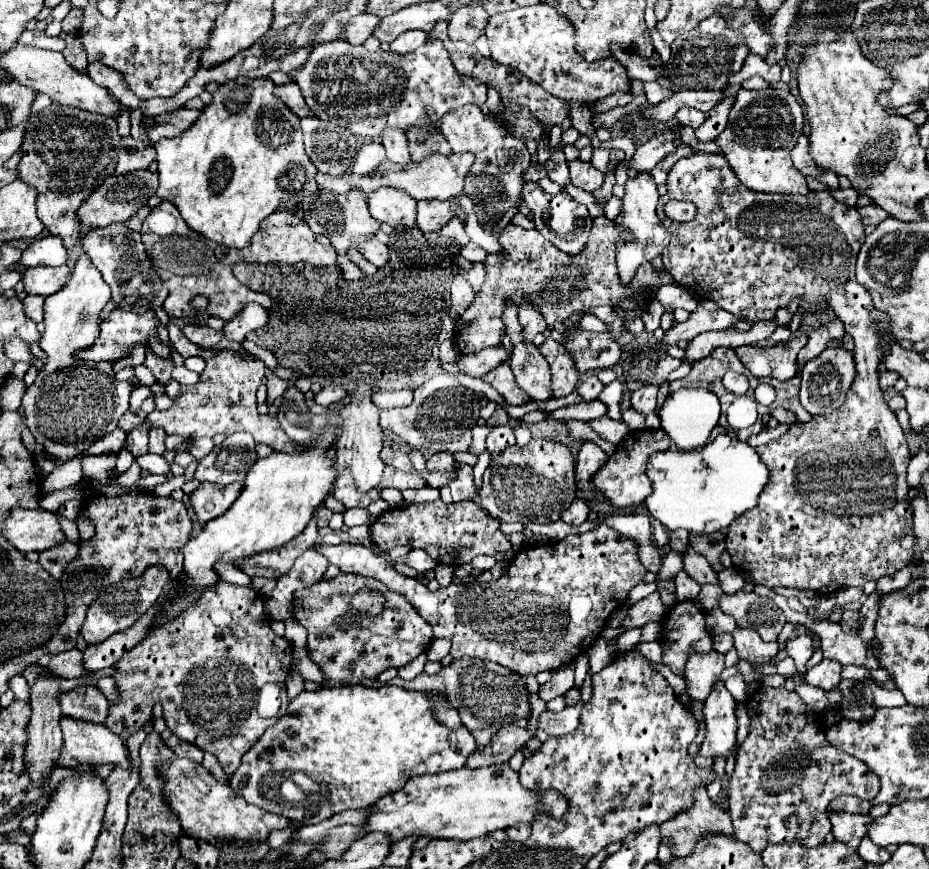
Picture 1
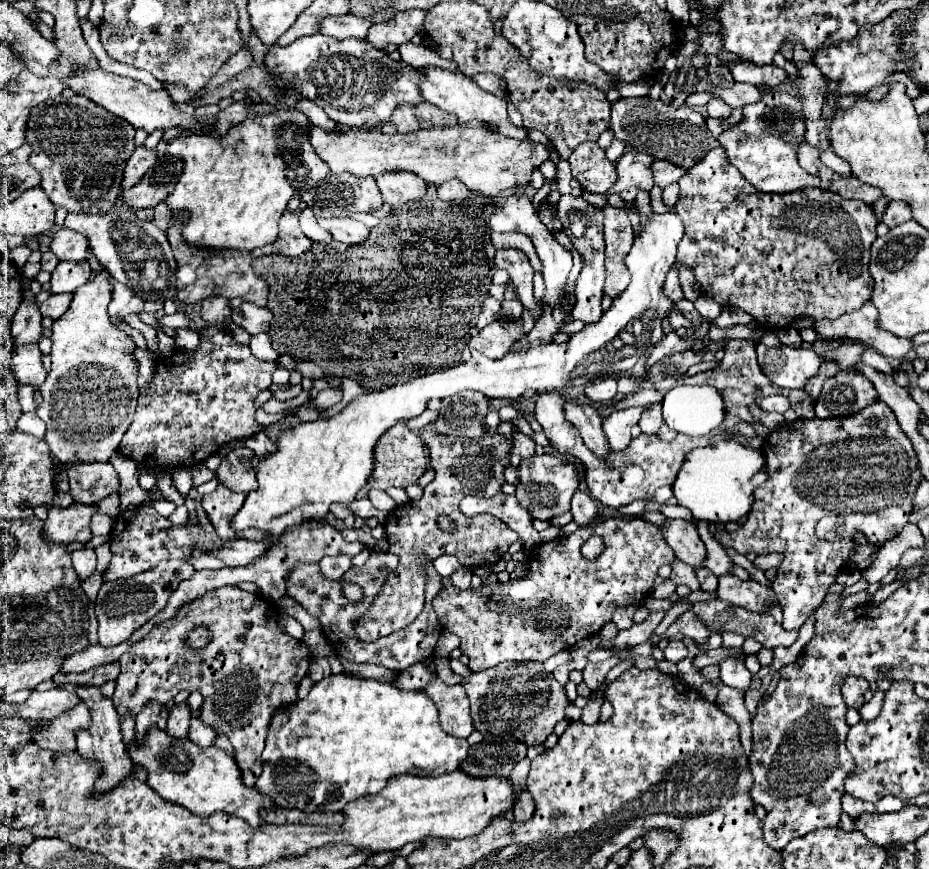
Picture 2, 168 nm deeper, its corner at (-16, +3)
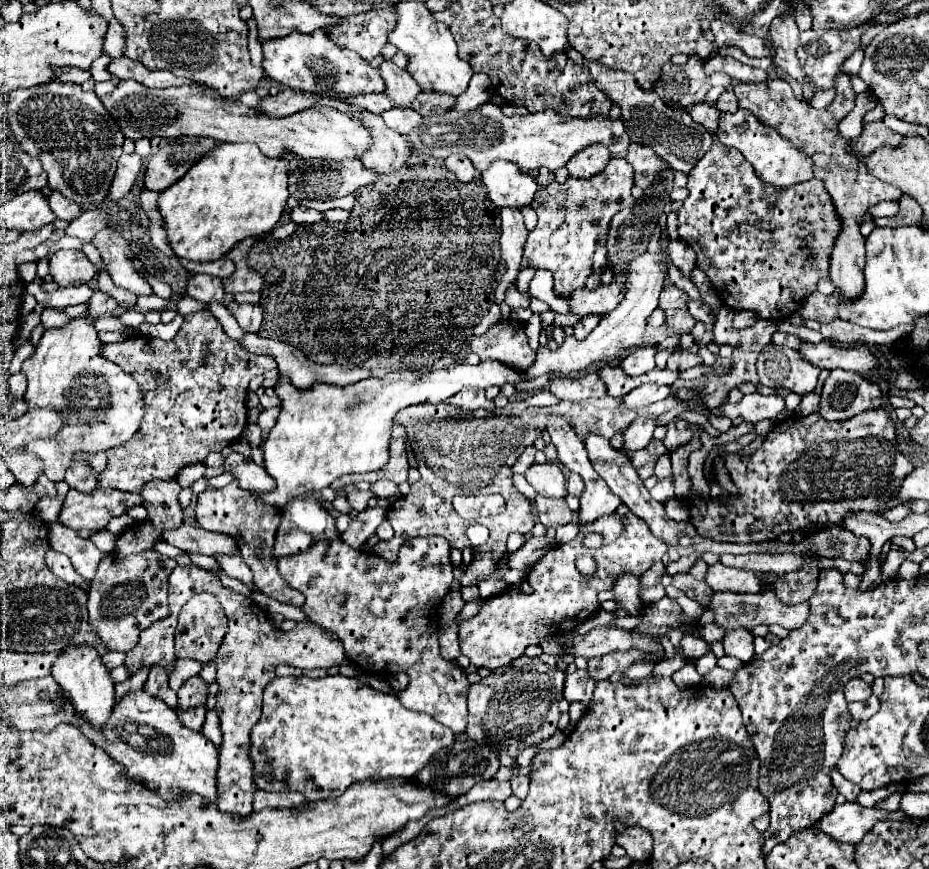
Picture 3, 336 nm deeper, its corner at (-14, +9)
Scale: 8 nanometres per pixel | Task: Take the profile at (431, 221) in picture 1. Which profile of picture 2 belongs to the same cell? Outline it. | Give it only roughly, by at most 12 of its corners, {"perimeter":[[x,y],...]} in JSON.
{"perimeter":[[460,180],[438,186],[444,202],[464,200],[472,194]]}

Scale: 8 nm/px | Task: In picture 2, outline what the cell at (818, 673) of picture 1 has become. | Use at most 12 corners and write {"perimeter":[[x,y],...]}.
{"perimeter":[[846,676],[842,696],[848,706],[860,708],[868,690],[864,678]]}

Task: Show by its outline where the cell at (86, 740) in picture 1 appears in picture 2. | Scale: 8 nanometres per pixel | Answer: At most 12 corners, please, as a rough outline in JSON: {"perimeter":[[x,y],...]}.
{"perimeter":[[84,704],[64,716],[34,726],[40,748],[52,752],[76,750],[76,728],[92,722]]}

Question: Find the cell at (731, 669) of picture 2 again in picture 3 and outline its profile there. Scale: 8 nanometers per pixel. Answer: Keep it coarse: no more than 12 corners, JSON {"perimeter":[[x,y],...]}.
{"perimeter":[[726,630],[722,644],[728,656],[750,662],[754,636],[750,630]]}

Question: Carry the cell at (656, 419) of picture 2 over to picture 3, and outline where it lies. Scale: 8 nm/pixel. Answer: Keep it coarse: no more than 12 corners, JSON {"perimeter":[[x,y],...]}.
{"perimeter":[[654,416],[638,418],[624,432],[622,452],[642,450],[652,440]]}

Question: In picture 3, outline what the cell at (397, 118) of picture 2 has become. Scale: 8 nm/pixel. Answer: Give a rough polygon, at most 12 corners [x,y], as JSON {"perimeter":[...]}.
{"perimeter":[[392,44],[380,50],[380,76],[398,108],[420,94],[416,80],[392,62]]}

